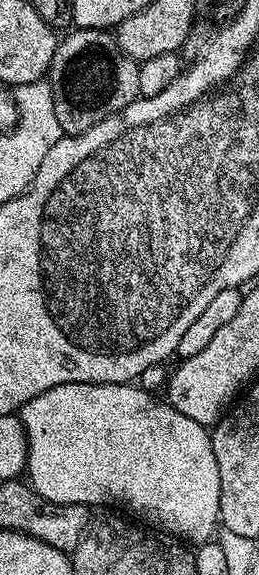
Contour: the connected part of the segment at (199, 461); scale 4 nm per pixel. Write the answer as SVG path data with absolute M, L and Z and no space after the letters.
M74 382L73 384L61 384L57 388L49 388L49 392L41 392L41 396L26 402L17 415L24 424L28 438L28 458L25 474L29 479L31 489L36 490L45 501L62 506L86 506L88 508L94 508L94 506L124 506L125 509L132 510L137 517L152 522L156 526L156 528L154 527L156 531L164 530L164 532L159 531L164 535L176 534L179 538L188 538L191 544L208 541L220 525L219 505L221 504L219 461L217 456L213 456L213 444L208 427L197 424L197 420L189 420L189 416L181 416L181 412L177 412L177 408L173 408L170 402L162 397L159 397L160 399L157 397L159 396L156 396L152 391L143 390L139 384Z

